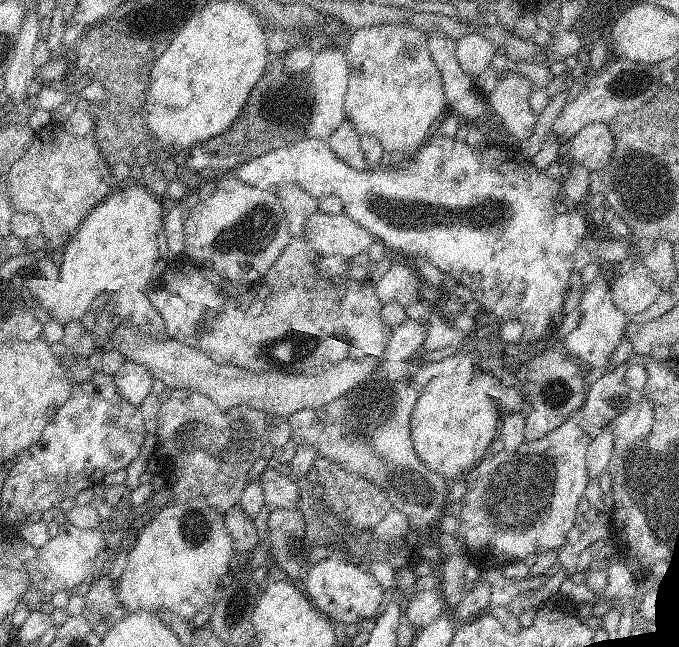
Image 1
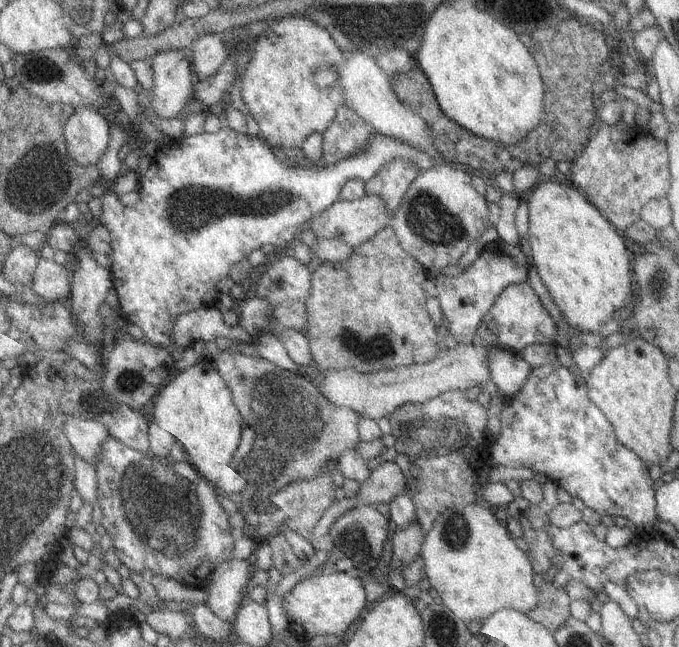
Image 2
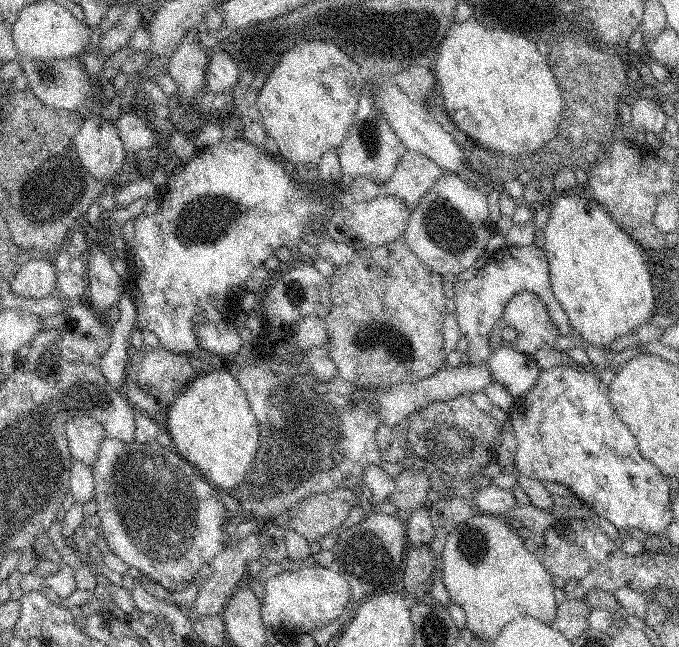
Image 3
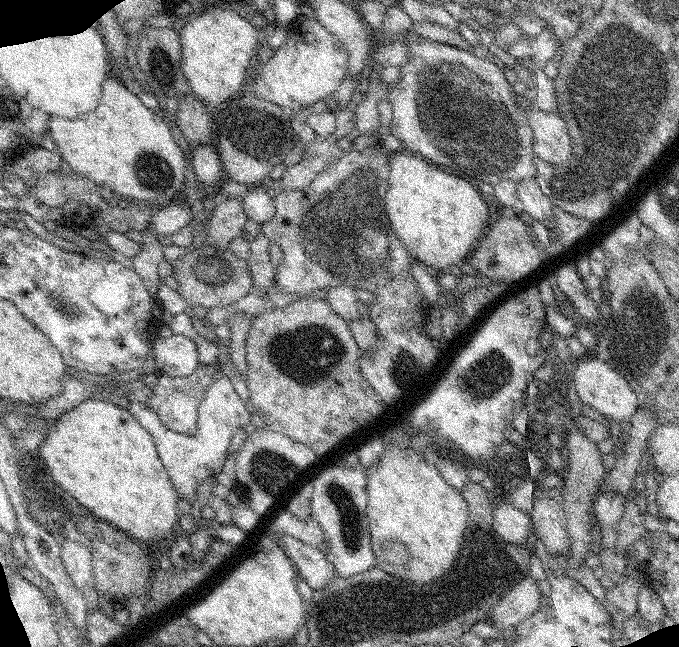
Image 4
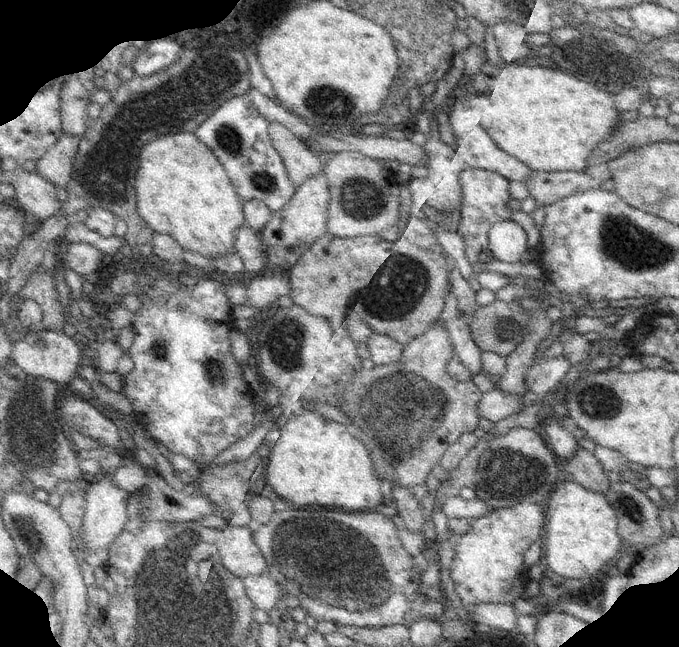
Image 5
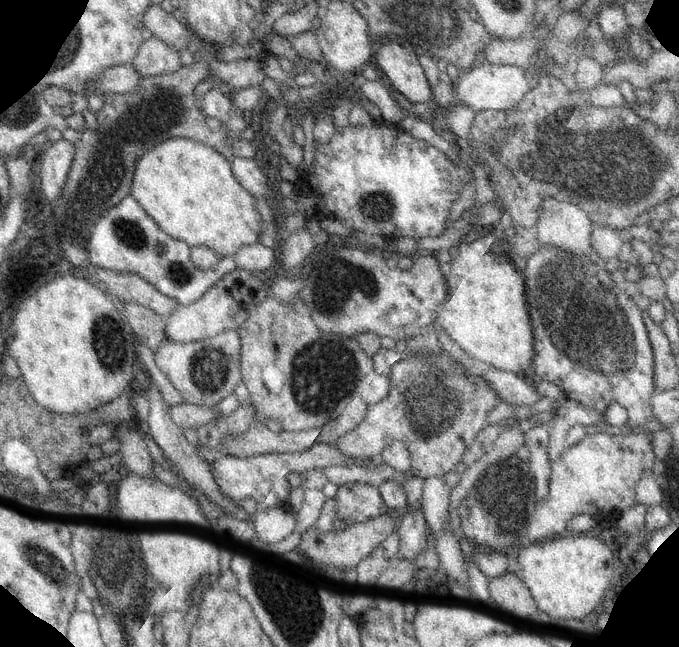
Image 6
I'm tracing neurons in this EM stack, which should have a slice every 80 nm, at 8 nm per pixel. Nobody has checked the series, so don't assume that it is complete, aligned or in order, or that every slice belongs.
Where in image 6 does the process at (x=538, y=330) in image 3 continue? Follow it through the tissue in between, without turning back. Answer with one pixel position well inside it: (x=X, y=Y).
(x=256, y=478)

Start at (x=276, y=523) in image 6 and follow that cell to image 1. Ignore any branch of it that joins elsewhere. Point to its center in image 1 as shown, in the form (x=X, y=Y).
(x=133, y=383)

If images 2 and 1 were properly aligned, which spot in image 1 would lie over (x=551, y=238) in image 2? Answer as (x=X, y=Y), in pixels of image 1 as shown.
(x=131, y=249)

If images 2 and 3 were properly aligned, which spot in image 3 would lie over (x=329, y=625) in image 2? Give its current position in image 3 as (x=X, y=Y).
(x=316, y=618)

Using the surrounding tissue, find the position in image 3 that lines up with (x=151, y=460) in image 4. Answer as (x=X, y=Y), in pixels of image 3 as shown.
(x=563, y=276)

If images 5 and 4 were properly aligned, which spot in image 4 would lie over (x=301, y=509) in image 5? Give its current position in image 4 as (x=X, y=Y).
(x=464, y=176)

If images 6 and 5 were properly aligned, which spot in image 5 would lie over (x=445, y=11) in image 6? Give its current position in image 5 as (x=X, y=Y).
(x=32, y=460)

